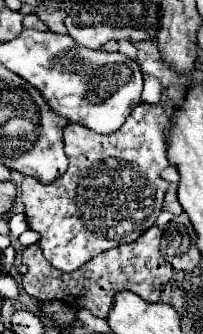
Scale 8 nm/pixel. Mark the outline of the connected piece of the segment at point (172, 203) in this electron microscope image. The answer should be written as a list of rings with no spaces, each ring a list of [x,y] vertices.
[[[174,183],[168,185],[168,191],[166,191],[166,195],[164,195],[164,207],[162,207],[162,209],[164,209],[164,211],[170,211],[170,213],[174,213],[174,215],[182,215],[182,213],[184,213],[184,209],[180,207],[178,197],[176,197],[176,185],[174,185]]]

